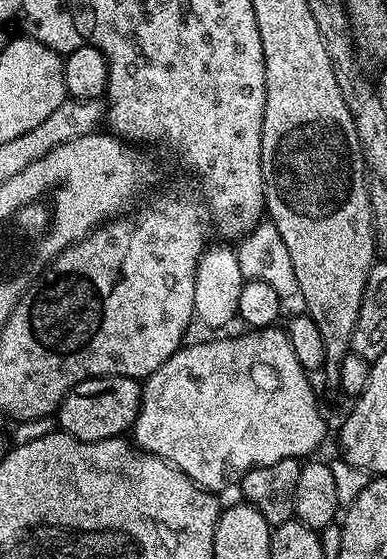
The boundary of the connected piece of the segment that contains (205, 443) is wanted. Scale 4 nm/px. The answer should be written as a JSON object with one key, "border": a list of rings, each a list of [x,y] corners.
{"border":[[[271,326],[243,333],[227,340],[187,343],[172,353],[168,362],[145,377],[142,405],[132,429],[133,443],[143,452],[168,461],[192,483],[215,494],[222,494],[229,484],[237,485],[240,477],[252,468],[309,457],[314,454],[309,452],[316,451],[326,436],[326,424],[318,413],[307,369],[300,366],[285,331]]]}

